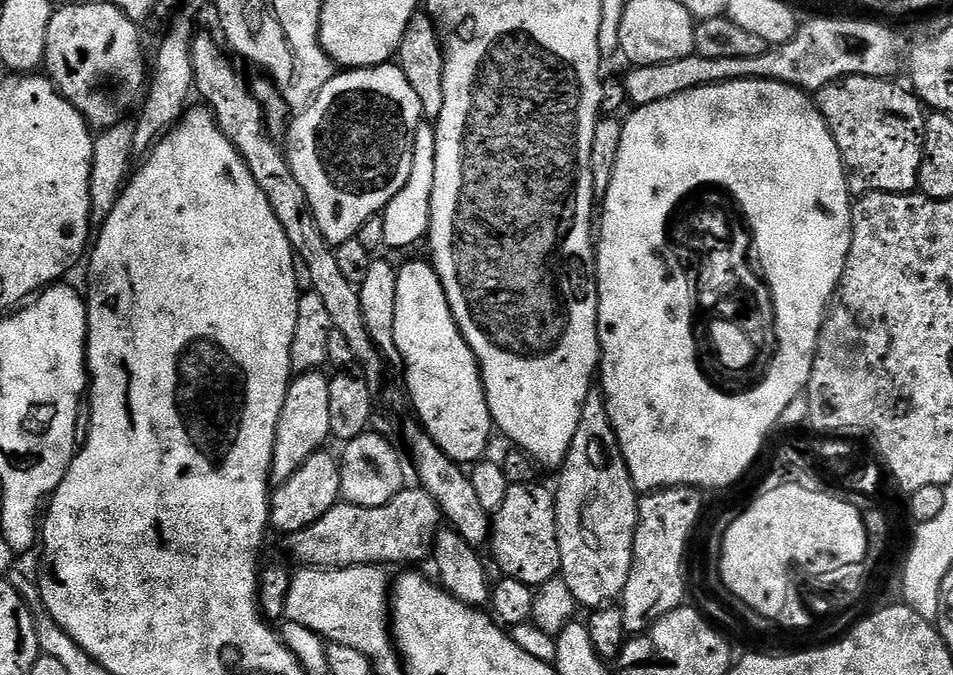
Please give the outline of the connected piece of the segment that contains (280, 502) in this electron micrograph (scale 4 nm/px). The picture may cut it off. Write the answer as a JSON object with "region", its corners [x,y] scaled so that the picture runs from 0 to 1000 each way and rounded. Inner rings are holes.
{"region":[[[344,667],[331,670],[313,696],[308,696],[308,704],[298,716],[293,719],[284,730],[281,750],[281,767],[286,784],[291,782],[294,791],[312,788],[338,767],[342,756],[346,756],[357,741],[357,721],[359,708],[357,707],[357,683],[352,674],[347,676]]]}

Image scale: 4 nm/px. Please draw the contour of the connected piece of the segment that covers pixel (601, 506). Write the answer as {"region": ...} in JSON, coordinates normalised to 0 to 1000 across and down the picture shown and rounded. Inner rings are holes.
{"region":[[[621,573],[611,601],[611,619],[607,619],[607,637],[602,637],[602,655],[592,686],[586,695],[588,713],[581,717],[583,736],[583,772],[586,773],[586,815],[588,816],[588,853],[598,880],[610,902],[624,904],[645,896],[657,874],[657,856],[661,856],[665,791],[669,773],[669,730],[661,708],[657,679],[648,661],[640,613],[636,607],[634,582],[629,573]]]}

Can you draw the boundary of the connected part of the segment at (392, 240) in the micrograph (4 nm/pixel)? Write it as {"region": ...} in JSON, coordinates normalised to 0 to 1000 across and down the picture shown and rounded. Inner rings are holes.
{"region":[[[443,178],[435,194],[434,230],[431,240],[430,261],[427,273],[422,276],[401,313],[404,345],[402,359],[409,370],[428,367],[448,351],[451,329],[451,293],[454,292],[455,256],[459,244],[459,210],[456,185]]]}

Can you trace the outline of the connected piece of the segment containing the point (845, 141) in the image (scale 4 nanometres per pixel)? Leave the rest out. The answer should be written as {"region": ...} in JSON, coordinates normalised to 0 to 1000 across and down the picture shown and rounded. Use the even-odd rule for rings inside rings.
{"region":[[[885,113],[855,138],[856,160],[869,179],[895,292],[909,290],[912,284],[953,287],[964,274],[972,160],[960,136],[940,121],[921,113]]]}

